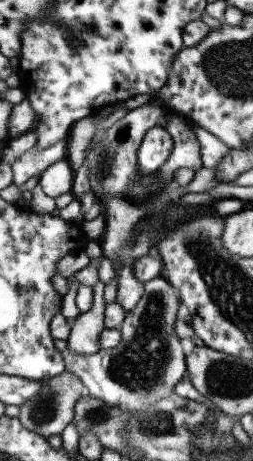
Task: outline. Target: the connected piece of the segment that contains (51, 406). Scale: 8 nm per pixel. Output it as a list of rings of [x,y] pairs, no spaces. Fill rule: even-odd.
[[[63,370],[59,375],[45,378],[46,382],[40,390],[27,402],[20,405],[18,418],[25,429],[38,433],[47,439],[51,435],[61,435],[61,432],[75,415],[76,401],[82,396],[83,382],[73,375],[71,370]]]

